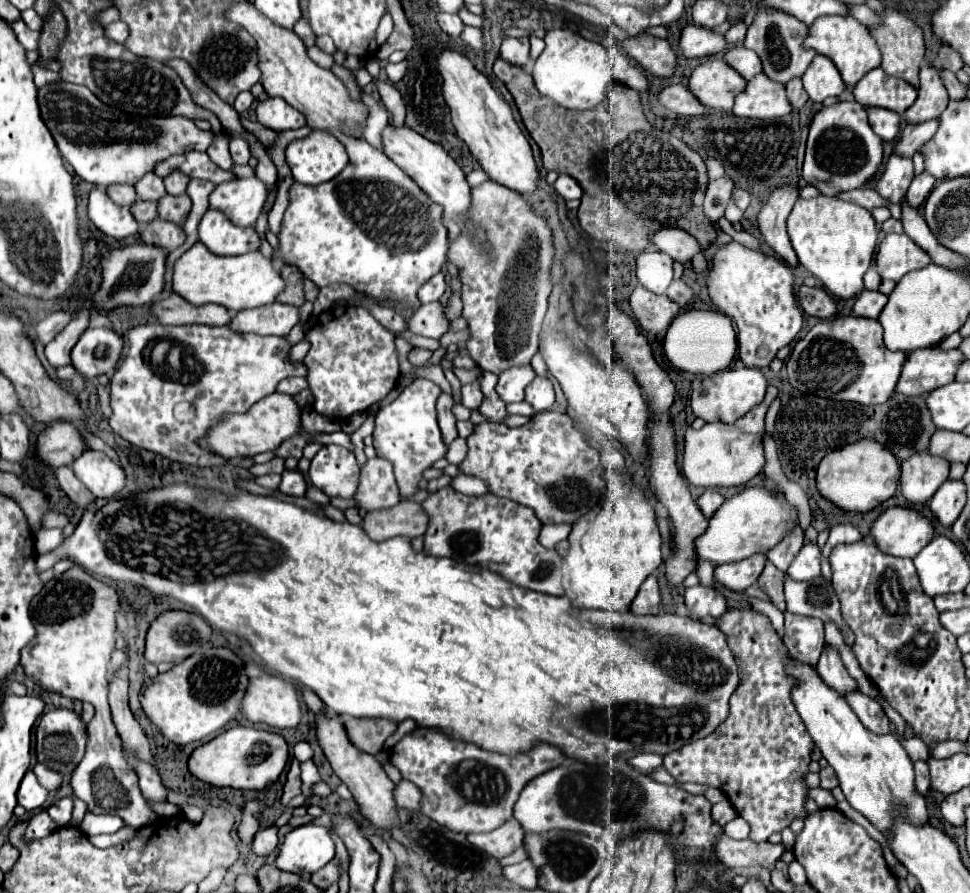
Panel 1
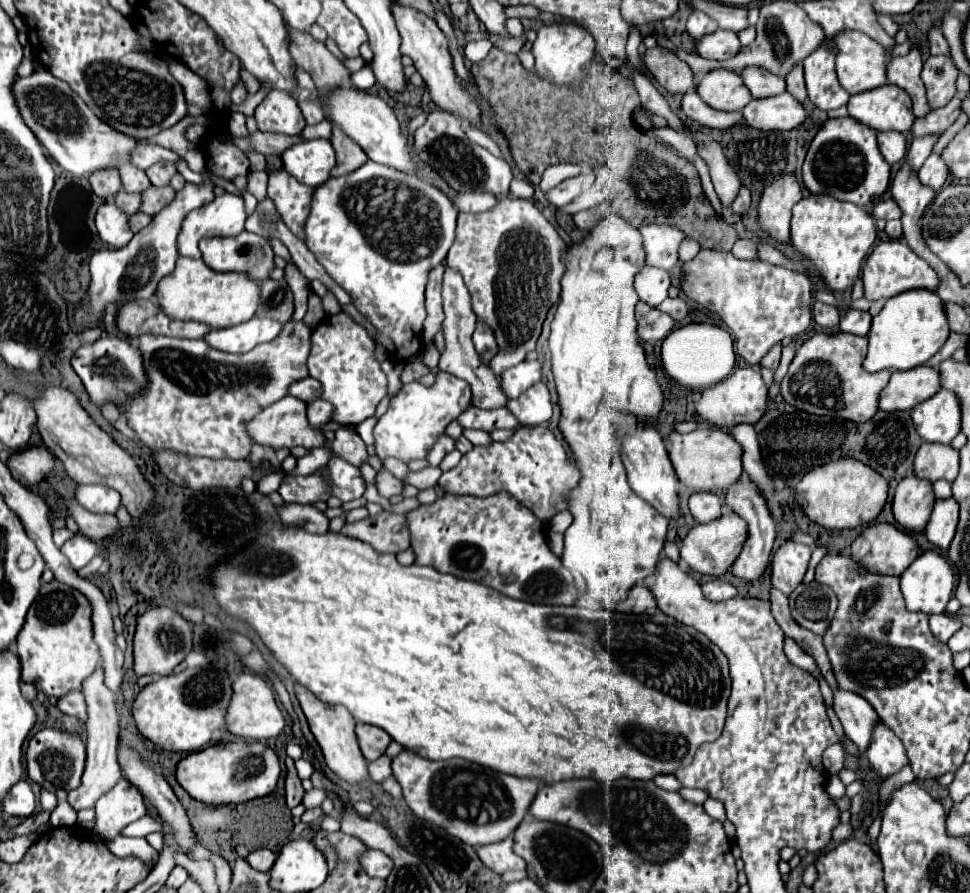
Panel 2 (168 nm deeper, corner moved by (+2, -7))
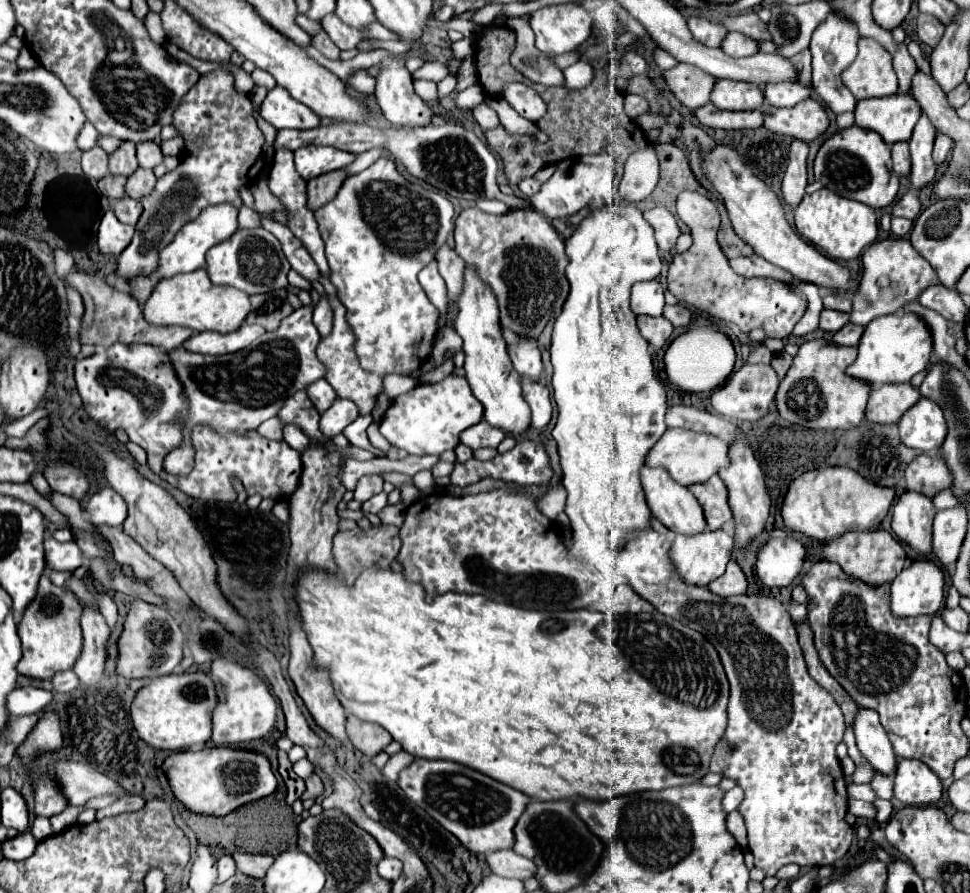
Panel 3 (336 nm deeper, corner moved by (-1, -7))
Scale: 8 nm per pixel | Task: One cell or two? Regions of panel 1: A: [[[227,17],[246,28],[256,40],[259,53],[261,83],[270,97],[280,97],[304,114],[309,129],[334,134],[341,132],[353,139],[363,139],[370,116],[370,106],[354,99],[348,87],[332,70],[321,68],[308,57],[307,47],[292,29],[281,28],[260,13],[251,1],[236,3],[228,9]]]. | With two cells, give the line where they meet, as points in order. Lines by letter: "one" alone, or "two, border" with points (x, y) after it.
A: one

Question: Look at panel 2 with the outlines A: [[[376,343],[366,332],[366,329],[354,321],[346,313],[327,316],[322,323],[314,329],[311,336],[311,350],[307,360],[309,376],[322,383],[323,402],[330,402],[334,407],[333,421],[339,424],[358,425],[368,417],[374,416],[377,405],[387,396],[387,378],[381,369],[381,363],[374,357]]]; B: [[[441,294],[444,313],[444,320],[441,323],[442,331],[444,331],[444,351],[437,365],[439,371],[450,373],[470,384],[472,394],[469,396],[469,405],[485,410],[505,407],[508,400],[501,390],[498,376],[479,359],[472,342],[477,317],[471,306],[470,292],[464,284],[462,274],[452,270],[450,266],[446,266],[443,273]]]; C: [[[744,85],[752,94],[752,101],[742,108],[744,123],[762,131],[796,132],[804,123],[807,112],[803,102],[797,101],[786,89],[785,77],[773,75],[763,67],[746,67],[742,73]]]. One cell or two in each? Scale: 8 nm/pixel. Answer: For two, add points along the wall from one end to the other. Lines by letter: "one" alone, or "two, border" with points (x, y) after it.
A: one
B: one
C: two, border (786, 90), (764, 98), (753, 98)

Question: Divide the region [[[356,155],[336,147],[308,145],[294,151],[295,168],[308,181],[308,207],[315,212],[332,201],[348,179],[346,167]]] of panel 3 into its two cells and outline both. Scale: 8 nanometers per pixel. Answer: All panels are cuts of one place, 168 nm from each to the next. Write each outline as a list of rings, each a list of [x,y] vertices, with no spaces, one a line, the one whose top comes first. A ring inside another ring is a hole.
[[[308,145],[294,151],[295,168],[305,181],[346,168],[353,163],[356,155],[336,147]]]
[[[346,168],[330,171],[330,173],[324,173],[324,175],[310,179],[307,189],[309,209],[315,212],[332,201],[337,192],[344,186],[345,179],[348,179]]]

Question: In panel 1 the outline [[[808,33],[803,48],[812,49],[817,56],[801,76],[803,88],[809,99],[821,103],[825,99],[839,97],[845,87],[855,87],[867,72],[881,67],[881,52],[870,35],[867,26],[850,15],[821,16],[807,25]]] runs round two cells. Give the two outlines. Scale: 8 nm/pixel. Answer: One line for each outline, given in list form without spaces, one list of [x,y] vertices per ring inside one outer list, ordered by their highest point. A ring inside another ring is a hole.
[[[850,15],[821,16],[807,25],[808,33],[803,41],[803,48],[812,49],[817,55],[827,56],[840,72],[840,77],[847,87],[855,87],[867,72],[881,67],[881,52],[870,35],[867,26]]]
[[[822,55],[814,57],[801,80],[809,99],[821,104],[825,99],[838,98],[846,87],[834,62]]]

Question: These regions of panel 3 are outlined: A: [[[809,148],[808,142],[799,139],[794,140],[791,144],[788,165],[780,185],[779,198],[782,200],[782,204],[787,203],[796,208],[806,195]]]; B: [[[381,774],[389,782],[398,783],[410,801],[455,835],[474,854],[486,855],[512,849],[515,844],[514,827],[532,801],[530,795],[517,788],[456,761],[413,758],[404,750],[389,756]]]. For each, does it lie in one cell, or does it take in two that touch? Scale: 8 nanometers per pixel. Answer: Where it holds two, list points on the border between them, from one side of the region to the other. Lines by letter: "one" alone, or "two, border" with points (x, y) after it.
A: one
B: two, border (413, 758), (398, 773), (396, 782)

